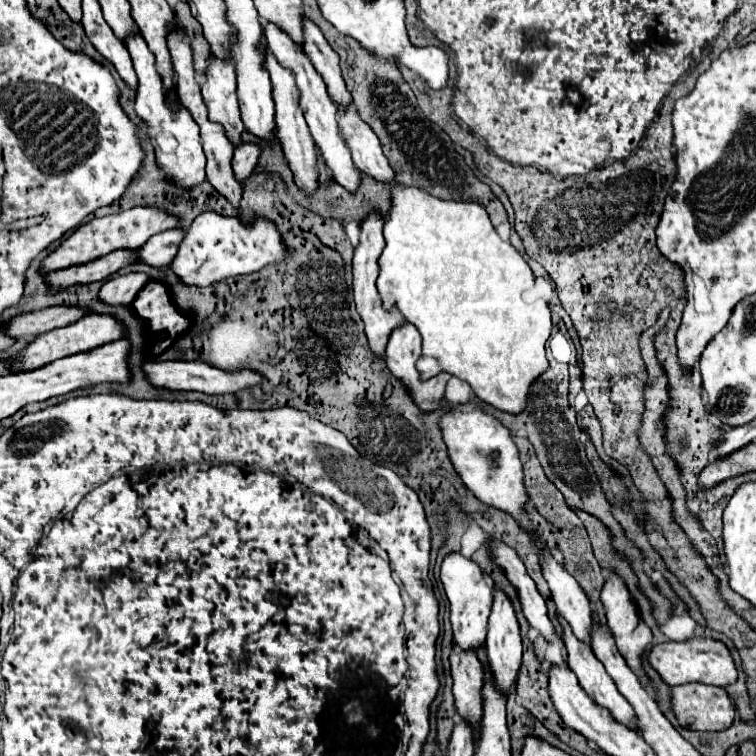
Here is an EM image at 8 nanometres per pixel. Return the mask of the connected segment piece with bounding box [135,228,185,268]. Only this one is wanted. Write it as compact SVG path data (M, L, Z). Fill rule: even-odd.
M175 228L175 230L167 230L163 234L155 234L155 238L149 238L139 250L137 250L137 260L141 264L149 264L155 268L161 266L169 266L169 262L173 260L173 256L177 254L179 242L183 240L185 232Z

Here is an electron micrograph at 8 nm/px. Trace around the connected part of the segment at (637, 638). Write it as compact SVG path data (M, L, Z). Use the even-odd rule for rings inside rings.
M609 574L601 592L601 602L607 610L607 626L613 632L619 652L627 660L629 668L641 676L641 652L651 642L651 630L639 618L629 590L617 574Z

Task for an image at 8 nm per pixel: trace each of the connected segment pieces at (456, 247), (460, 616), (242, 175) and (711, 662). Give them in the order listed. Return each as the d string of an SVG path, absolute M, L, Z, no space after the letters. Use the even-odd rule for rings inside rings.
M339 108L337 114L341 134L347 140L355 166L391 190L391 210L385 216L383 226L387 246L379 258L381 272L377 290L385 310L397 306L405 320L423 336L423 354L417 362L419 374L423 374L423 378L433 378L435 374L447 372L469 382L477 398L493 408L507 414L521 414L523 406L527 406L531 384L549 368L545 342L551 334L551 310L533 290L535 276L529 264L509 242L499 238L483 206L475 202L441 200L415 186L399 184L381 150L379 138L359 118L357 110Z
M455 552L455 554L445 556L445 560L443 560L441 582L443 582L445 594L451 602L451 624L453 624L455 646L459 650L481 648L485 642L487 618L491 614L491 604L493 604L493 580L489 576L485 576L473 560Z
M243 144L241 150L235 150L235 156L233 156L233 174L239 182L247 180L257 164L257 158L259 158L259 146L255 144Z
M689 638L683 642L663 642L651 648L649 652L651 668L661 676L661 680L669 686L701 682L711 686L729 686L737 680L737 670L727 646L713 638Z

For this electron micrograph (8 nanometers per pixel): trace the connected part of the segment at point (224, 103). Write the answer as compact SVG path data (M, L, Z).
M213 56L207 68L207 82L201 86L201 94L209 108L209 120L221 124L231 144L239 146L243 142L243 122L235 90L235 66Z

